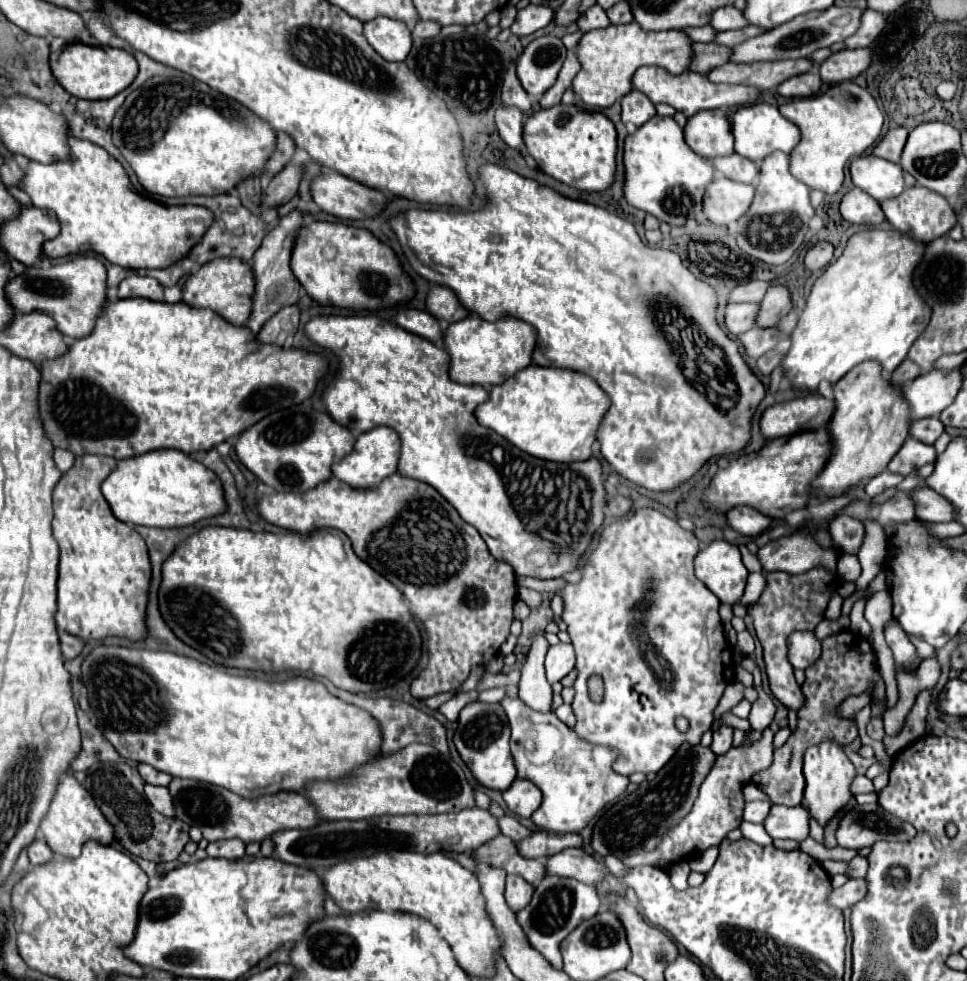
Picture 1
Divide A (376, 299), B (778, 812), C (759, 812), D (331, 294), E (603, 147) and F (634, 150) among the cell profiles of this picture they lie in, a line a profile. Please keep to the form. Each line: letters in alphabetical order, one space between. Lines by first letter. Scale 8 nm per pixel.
A D
B
C
E
F

